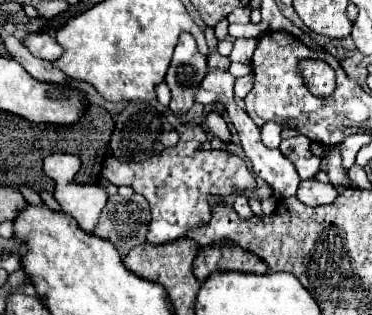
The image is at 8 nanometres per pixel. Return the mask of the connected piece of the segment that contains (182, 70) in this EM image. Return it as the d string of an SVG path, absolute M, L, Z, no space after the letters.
M183 34L179 44L175 46L175 54L171 66L167 70L165 82L171 90L171 104L173 112L187 112L195 104L195 92L201 80L207 74L207 58L197 50L195 38Z

